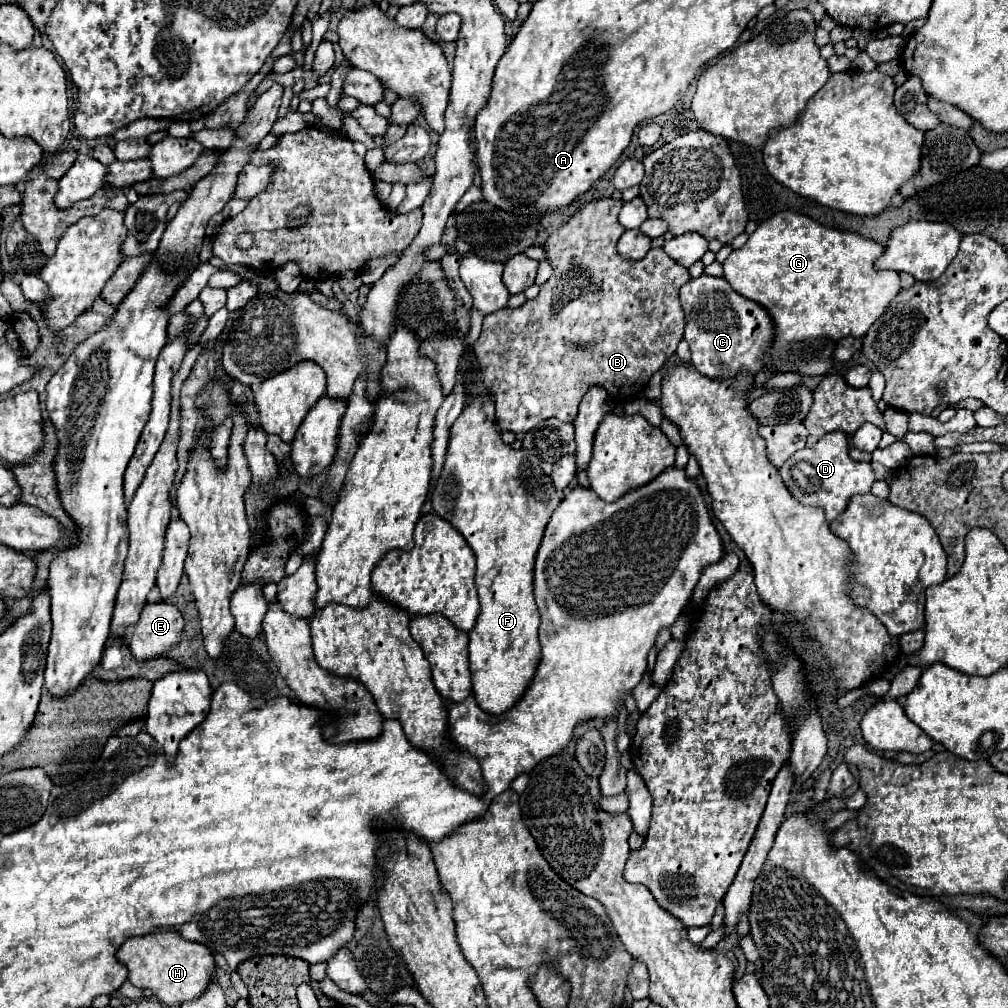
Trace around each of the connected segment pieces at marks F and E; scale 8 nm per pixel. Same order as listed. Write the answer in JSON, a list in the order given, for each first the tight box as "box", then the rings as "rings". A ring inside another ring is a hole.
[{"box":[432,397,562,715],"rings":[[[476,397],[474,405],[466,407],[462,415],[450,429],[450,443],[446,453],[446,463],[442,475],[436,483],[432,495],[434,511],[452,523],[472,547],[478,567],[476,567],[476,587],[480,599],[480,615],[476,619],[474,629],[470,631],[468,641],[468,661],[472,671],[474,699],[480,703],[488,715],[506,713],[516,701],[526,693],[536,667],[540,663],[540,643],[538,643],[538,625],[540,613],[536,609],[532,581],[534,581],[534,561],[536,549],[540,547],[544,529],[560,505],[562,495],[552,487],[548,475],[544,475],[540,459],[526,449],[514,451],[510,445],[502,443],[500,433],[494,425],[494,405],[488,399]],[[518,489],[532,489],[532,493],[548,493],[548,495],[524,495]]]},{"box":[124,603,184,661],"rings":[[[146,603],[140,621],[124,631],[124,645],[138,661],[158,657],[174,647],[182,637],[184,619],[170,603]]]}]

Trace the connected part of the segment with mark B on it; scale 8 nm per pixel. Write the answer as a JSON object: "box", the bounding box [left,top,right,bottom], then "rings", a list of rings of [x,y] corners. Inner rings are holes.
{"box":[472,199,690,433],"rings":[[[598,199],[598,201],[592,201],[588,203],[586,207],[582,207],[580,211],[576,211],[576,215],[564,223],[562,227],[558,227],[544,243],[544,249],[546,249],[546,261],[552,265],[554,273],[552,277],[540,285],[540,293],[534,301],[526,301],[522,307],[518,309],[500,309],[492,315],[486,315],[484,317],[484,325],[482,325],[482,335],[480,339],[472,345],[480,365],[482,365],[482,373],[484,373],[484,381],[490,383],[490,389],[496,397],[496,419],[498,419],[498,425],[502,431],[512,431],[512,433],[528,433],[530,429],[534,429],[540,421],[544,419],[550,419],[550,417],[556,417],[560,421],[574,421],[576,419],[576,413],[578,413],[578,405],[584,397],[584,393],[590,389],[590,387],[602,387],[608,391],[608,395],[612,399],[634,399],[650,381],[650,377],[662,369],[664,361],[676,353],[676,347],[682,339],[682,333],[684,333],[684,311],[680,307],[680,301],[678,301],[678,291],[680,287],[690,279],[690,273],[686,267],[678,265],[676,261],[672,261],[662,248],[651,248],[644,259],[640,261],[630,261],[630,259],[624,259],[618,255],[618,249],[616,249],[616,243],[620,239],[620,235],[624,233],[624,227],[618,223],[618,213],[620,213],[620,207],[622,207],[622,201],[616,201],[616,199]],[[580,279],[588,279],[590,283],[590,291],[586,293],[578,293],[578,283]]]}

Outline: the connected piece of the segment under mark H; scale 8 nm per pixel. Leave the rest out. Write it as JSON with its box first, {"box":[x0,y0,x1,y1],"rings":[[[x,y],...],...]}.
{"box":[116,931,216,1005],"rings":[[[176,931],[148,933],[142,937],[130,937],[120,945],[116,957],[128,969],[128,979],[140,989],[150,989],[156,999],[166,1005],[182,1005],[184,1001],[200,997],[200,993],[210,985],[212,973],[216,969],[214,957],[208,947],[186,941]]]}

